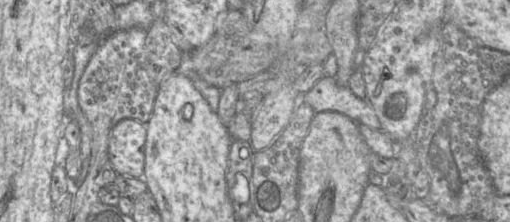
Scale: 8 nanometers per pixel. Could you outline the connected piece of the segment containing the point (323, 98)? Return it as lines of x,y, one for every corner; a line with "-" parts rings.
323,75
301,99
309,104
315,113
337,111
357,124
381,129
378,117
368,101
356,96
348,86
339,85
335,77

